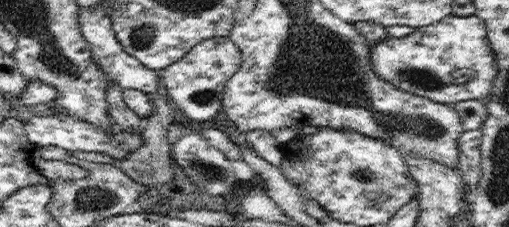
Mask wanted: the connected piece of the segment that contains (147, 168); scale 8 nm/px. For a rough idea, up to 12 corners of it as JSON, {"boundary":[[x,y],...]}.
{"boundary":[[149,92],[155,115],[141,146],[126,160],[68,150],[89,162],[118,166],[129,178],[160,188],[174,178],[167,128],[177,112]]}

